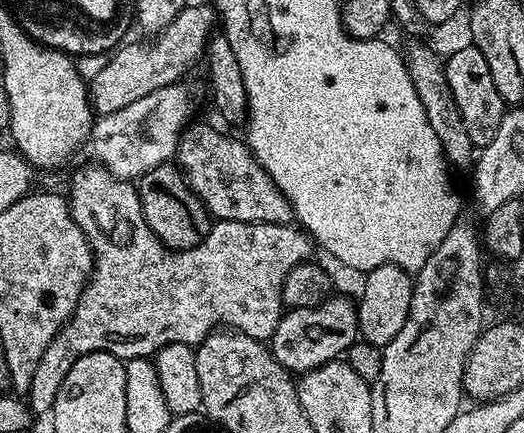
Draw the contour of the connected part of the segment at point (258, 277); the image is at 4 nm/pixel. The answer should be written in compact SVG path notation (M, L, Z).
M83 167L71 179L71 216L85 233L95 256L91 277L77 301L77 309L63 328L49 341L49 349L41 353L29 392L29 406L36 416L46 416L57 401L57 389L65 381L65 373L73 369L73 361L85 353L113 353L128 360L154 356L170 343L198 345L216 329L239 331L260 341L270 340L279 318L285 313L283 283L287 274L299 263L312 258L313 240L306 231L291 223L242 223L232 219L216 222L210 233L193 249L171 251L149 229L141 209L139 193L134 182L119 179L106 167Z

